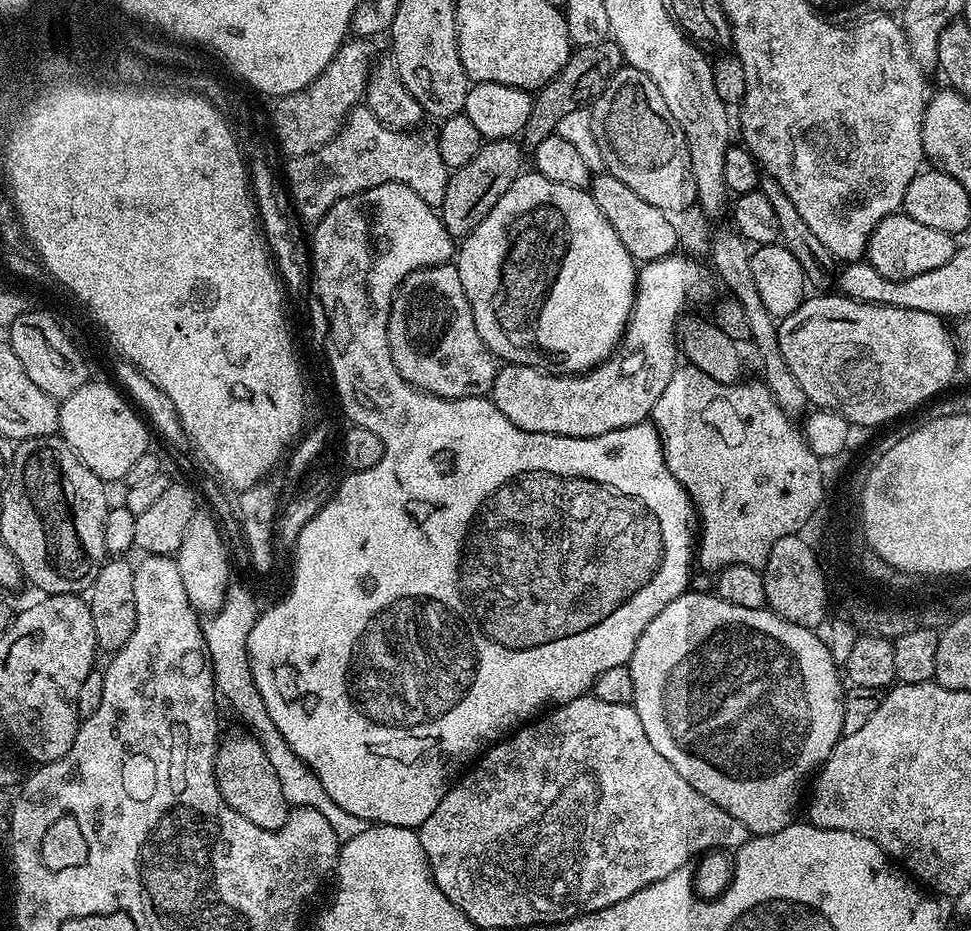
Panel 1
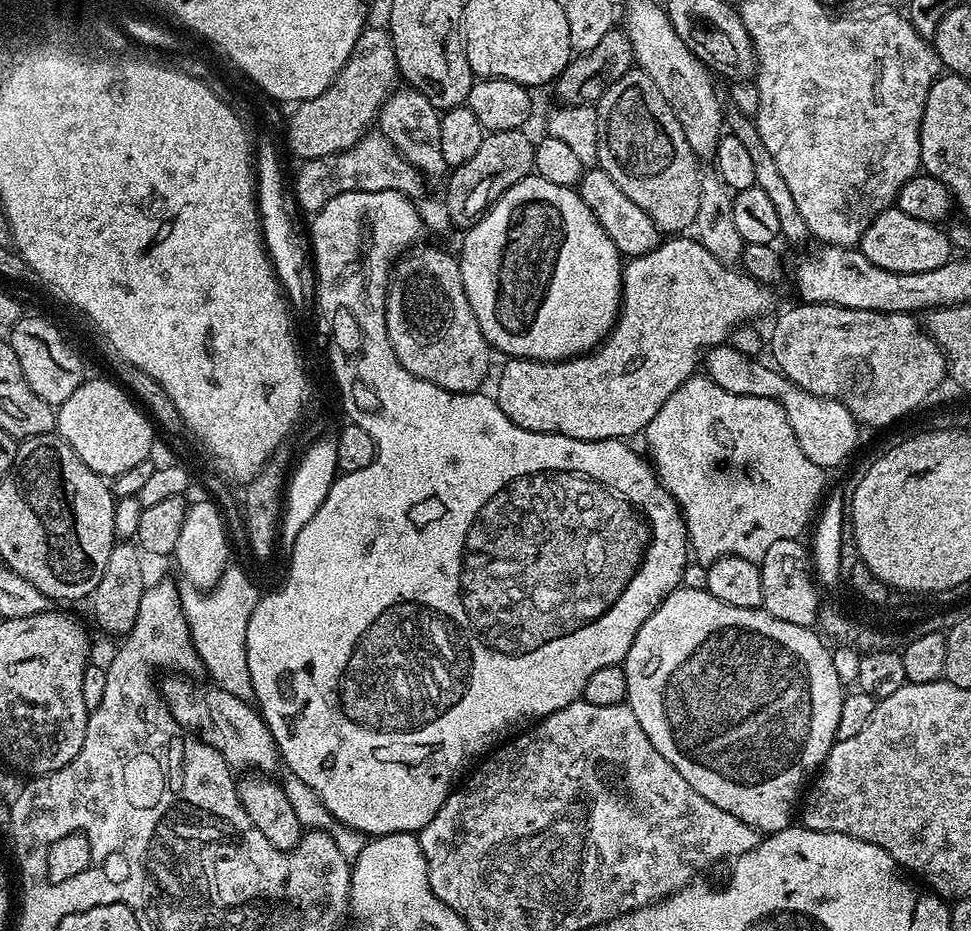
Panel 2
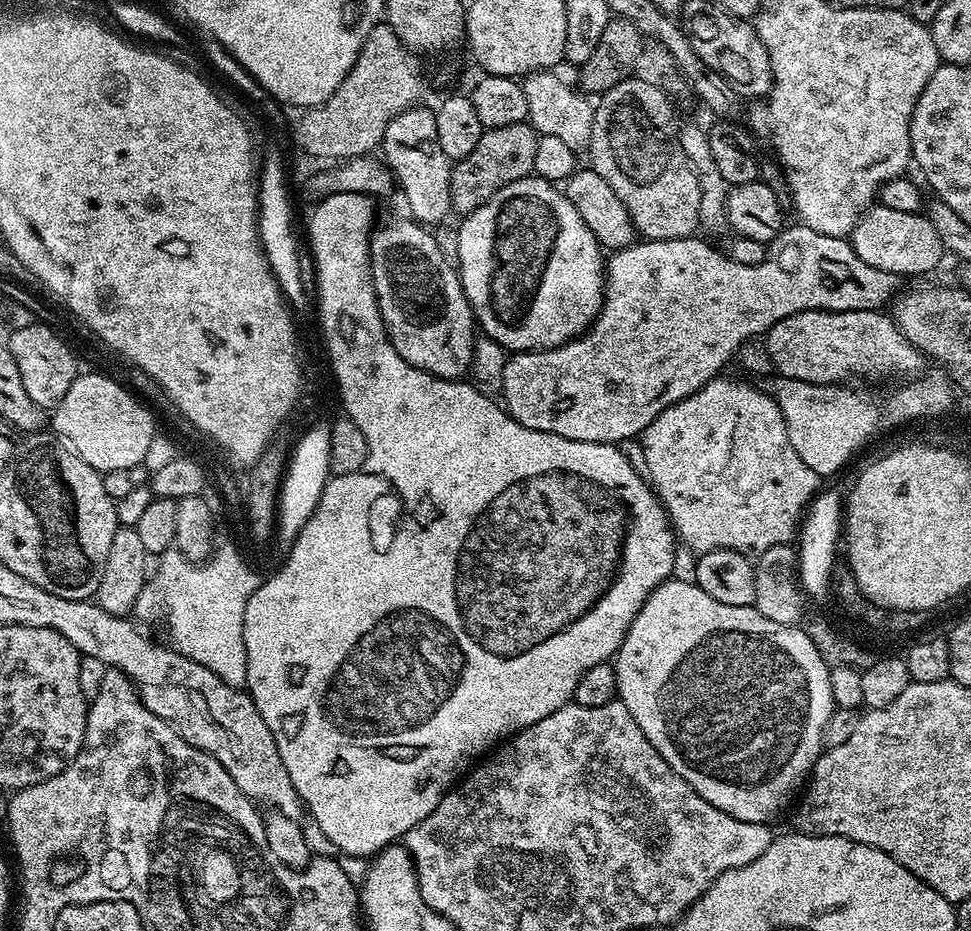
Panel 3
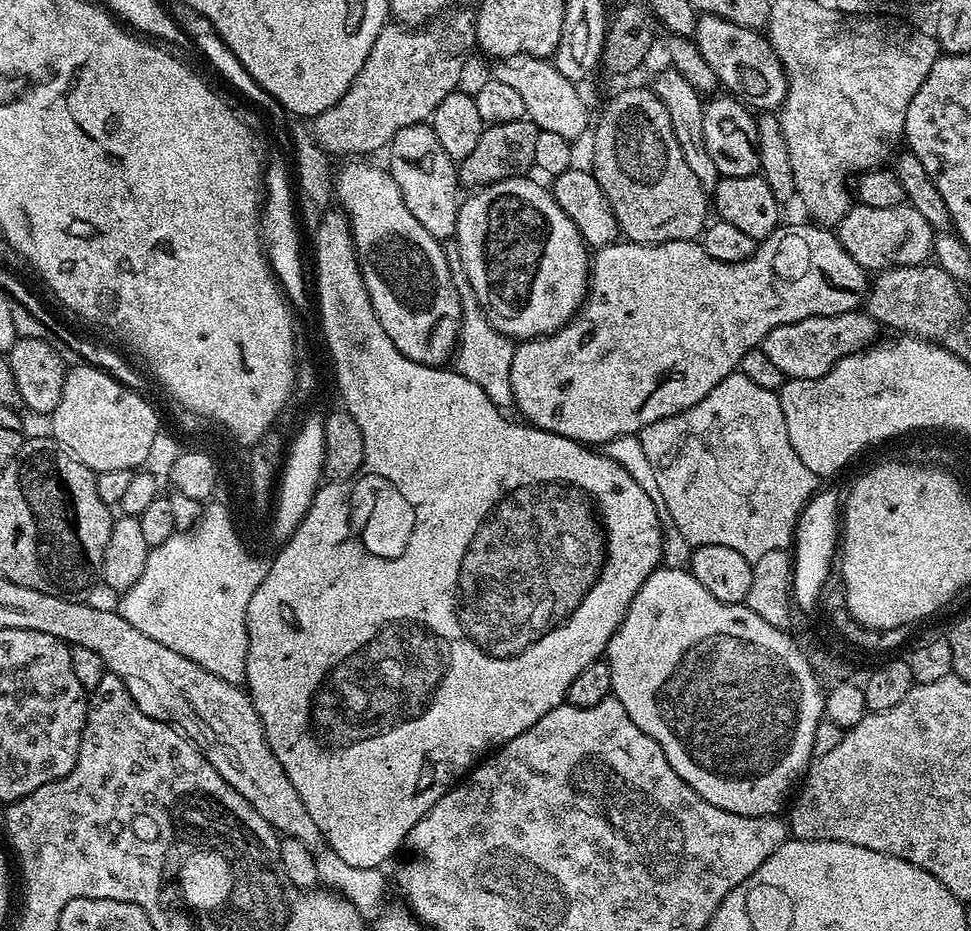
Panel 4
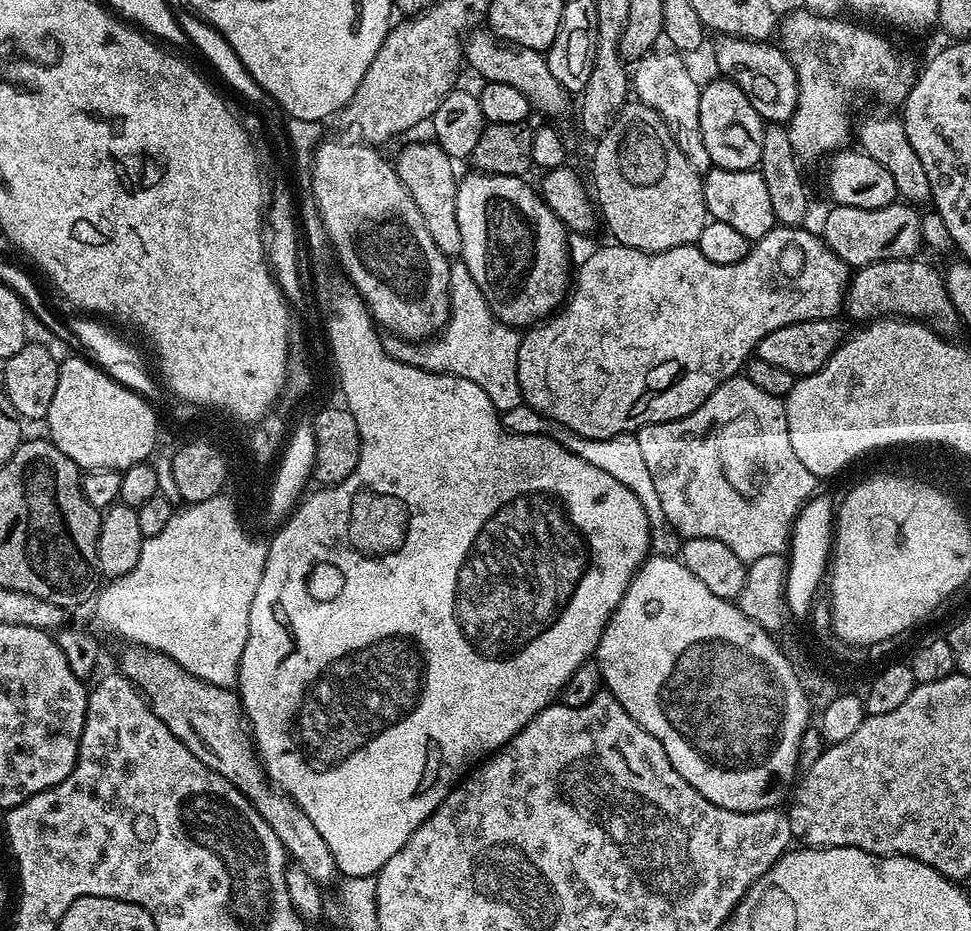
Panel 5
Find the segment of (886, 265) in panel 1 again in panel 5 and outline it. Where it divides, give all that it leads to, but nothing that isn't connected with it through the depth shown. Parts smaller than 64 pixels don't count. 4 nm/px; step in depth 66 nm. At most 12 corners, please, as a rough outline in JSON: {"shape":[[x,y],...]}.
{"shape":[[904,202],[829,207],[824,245],[849,269],[921,251]]}

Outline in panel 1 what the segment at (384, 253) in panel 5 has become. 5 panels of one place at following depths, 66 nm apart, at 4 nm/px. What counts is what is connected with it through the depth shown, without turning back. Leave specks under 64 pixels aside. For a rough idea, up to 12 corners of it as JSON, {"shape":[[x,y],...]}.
{"shape":[[455,263],[392,297],[398,374],[447,400],[488,396],[498,361]]}

